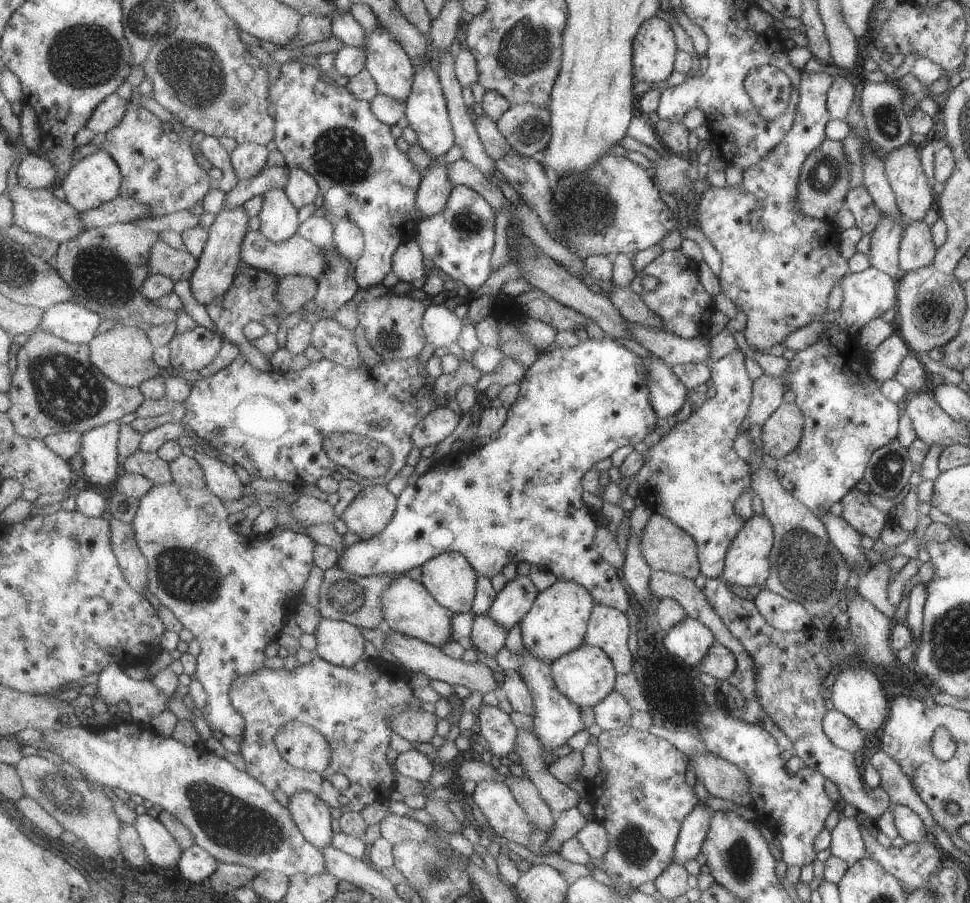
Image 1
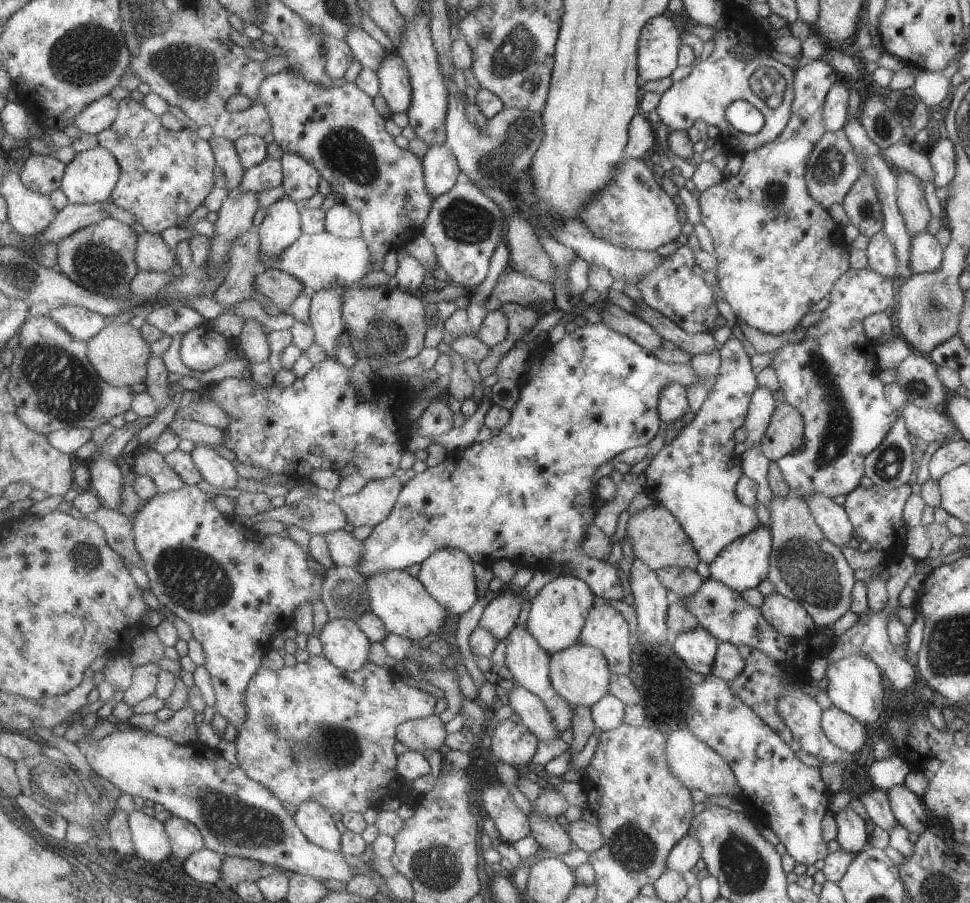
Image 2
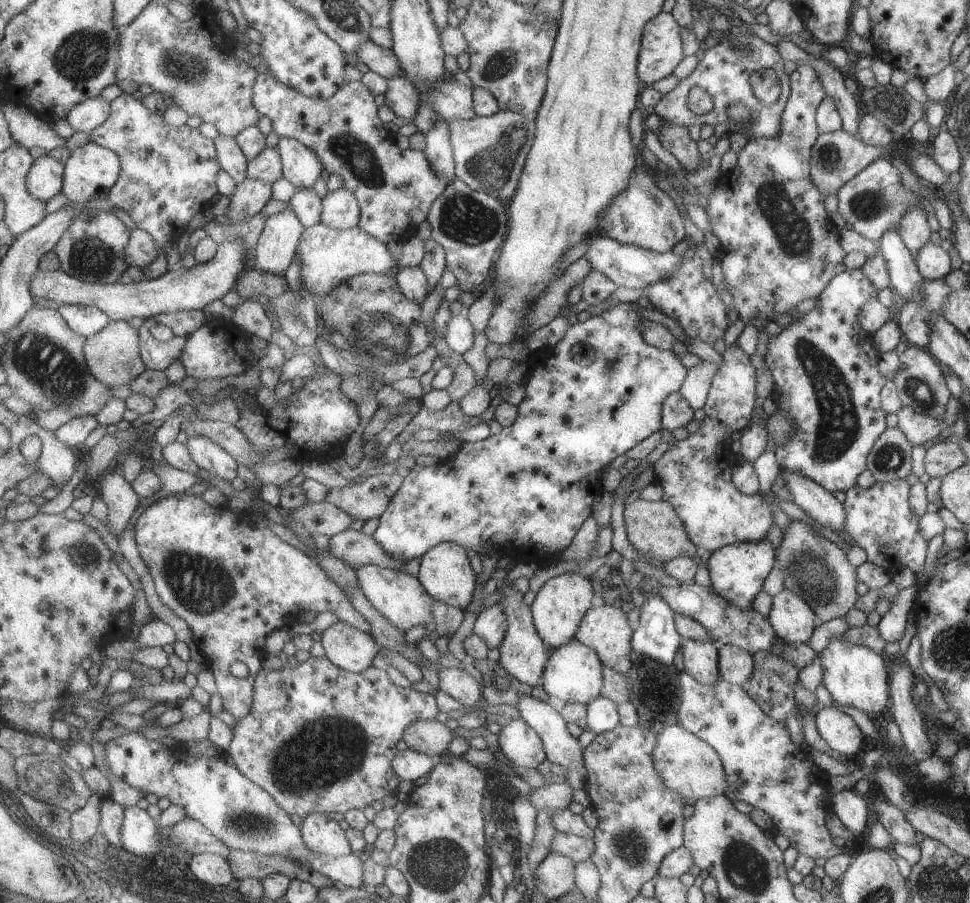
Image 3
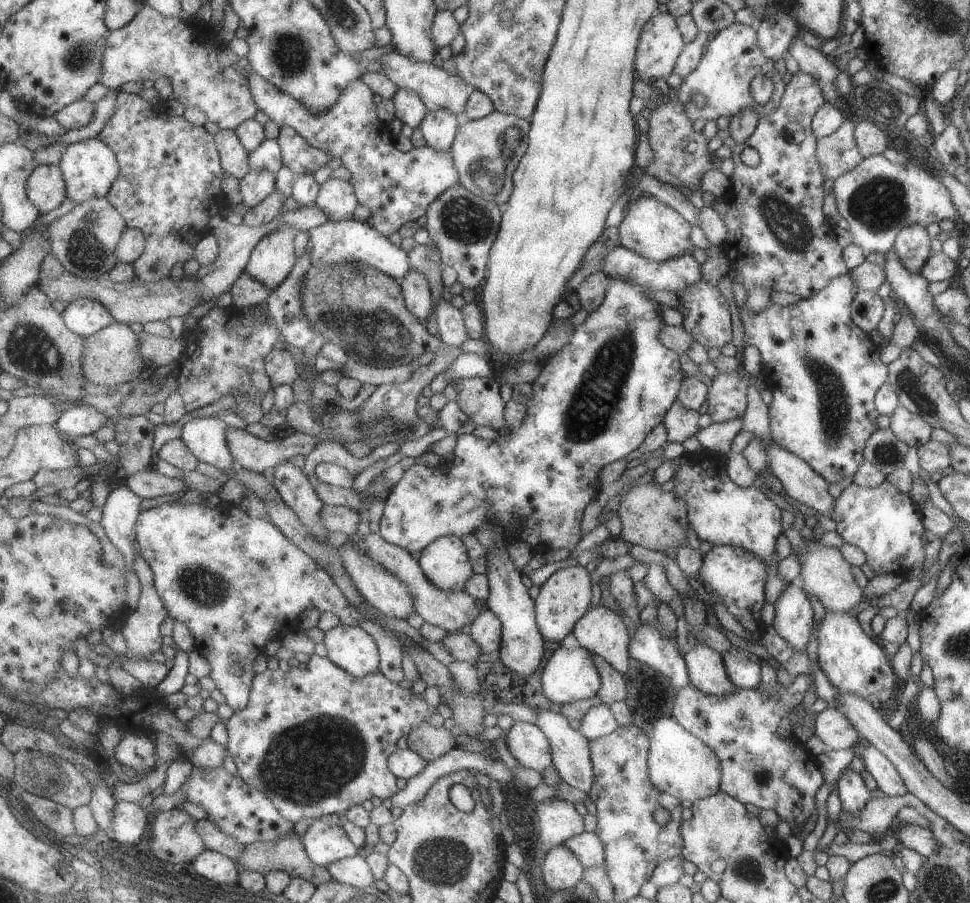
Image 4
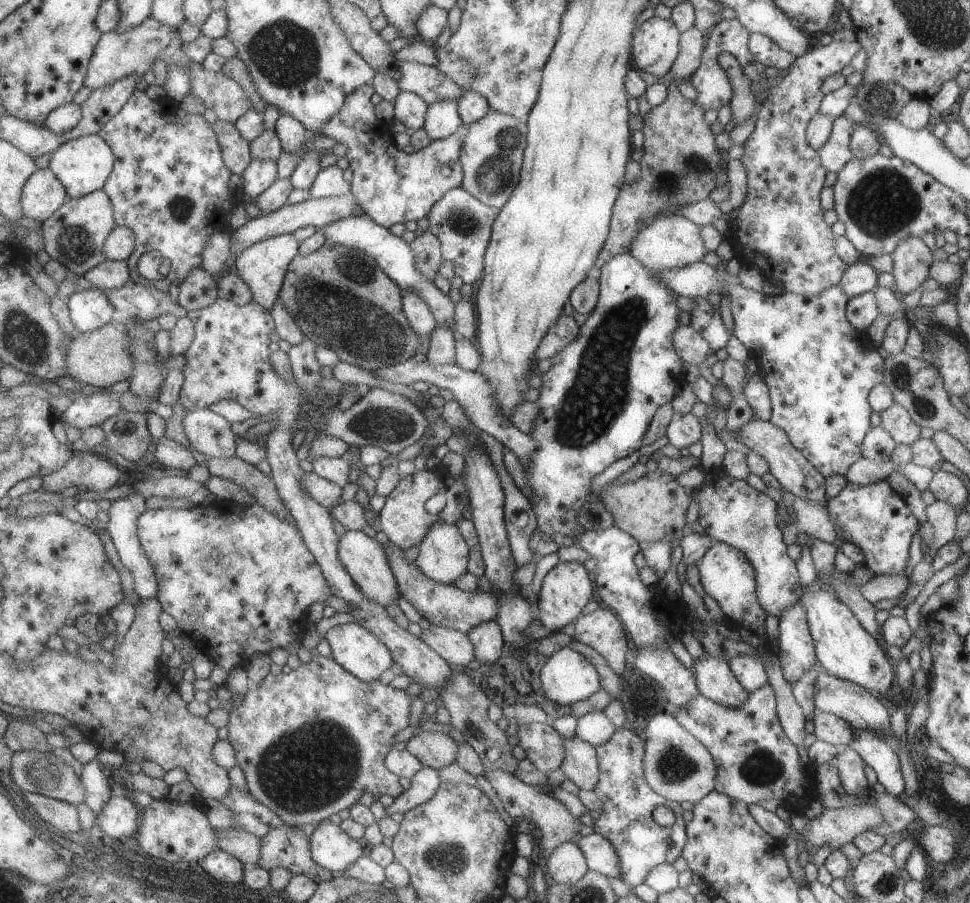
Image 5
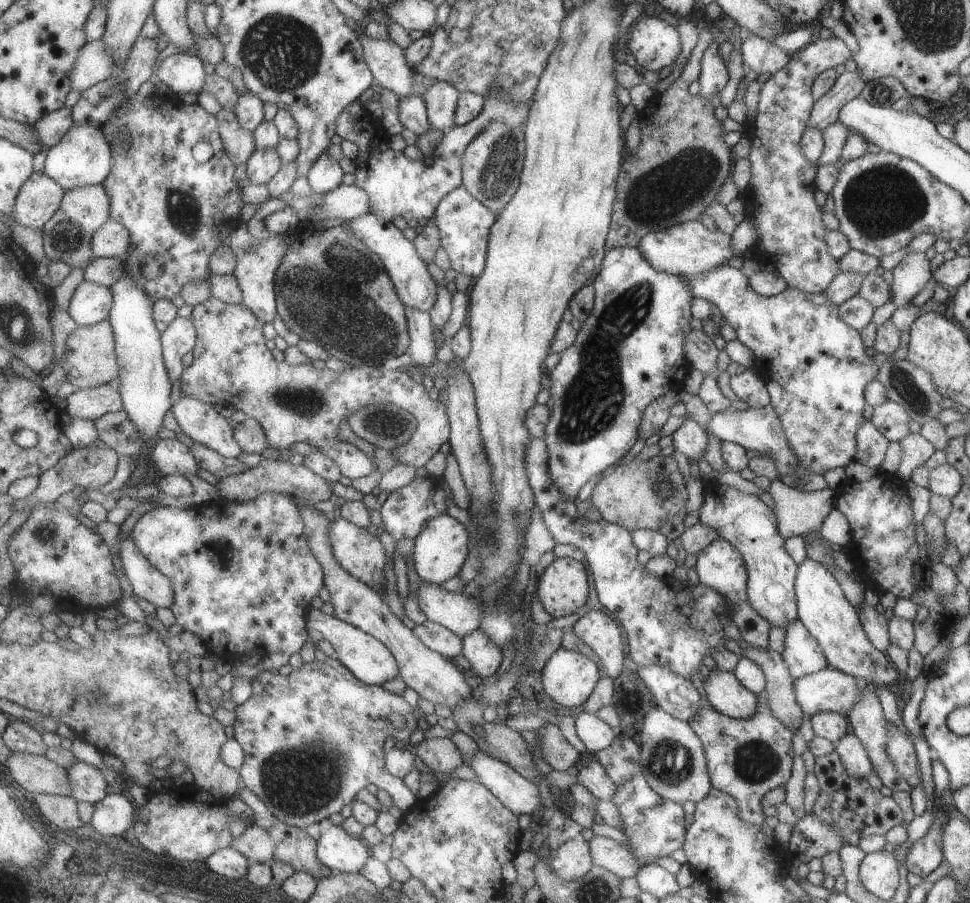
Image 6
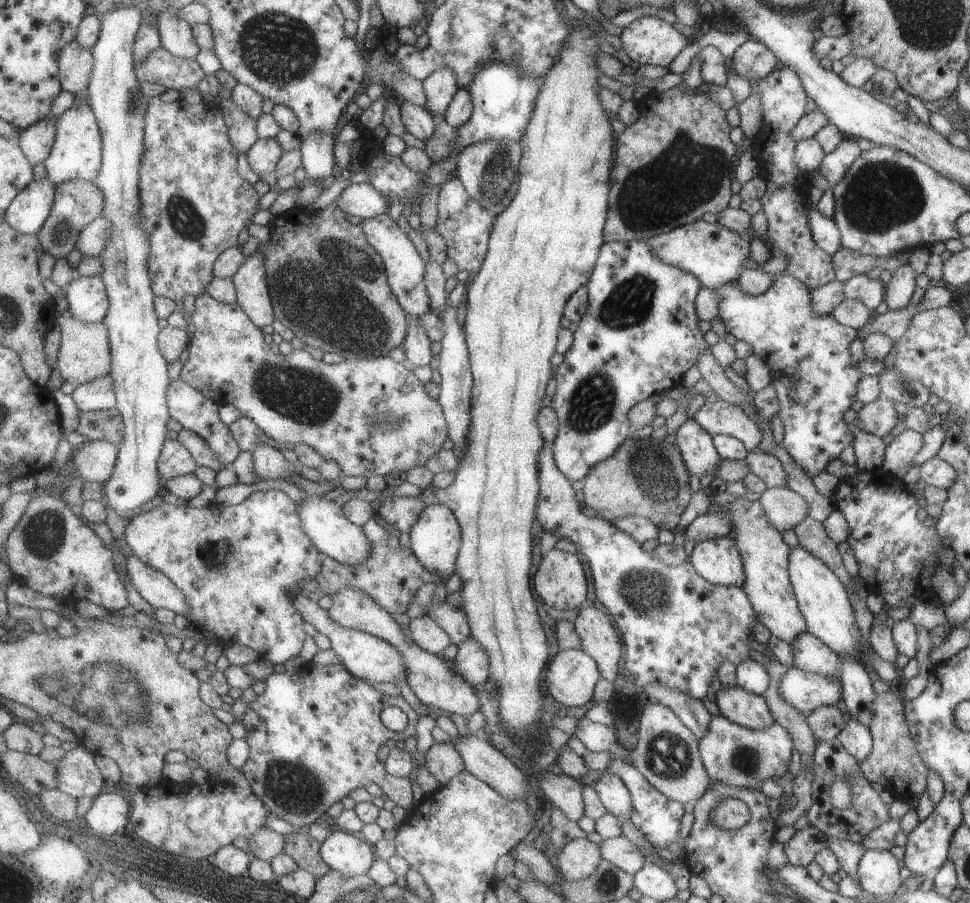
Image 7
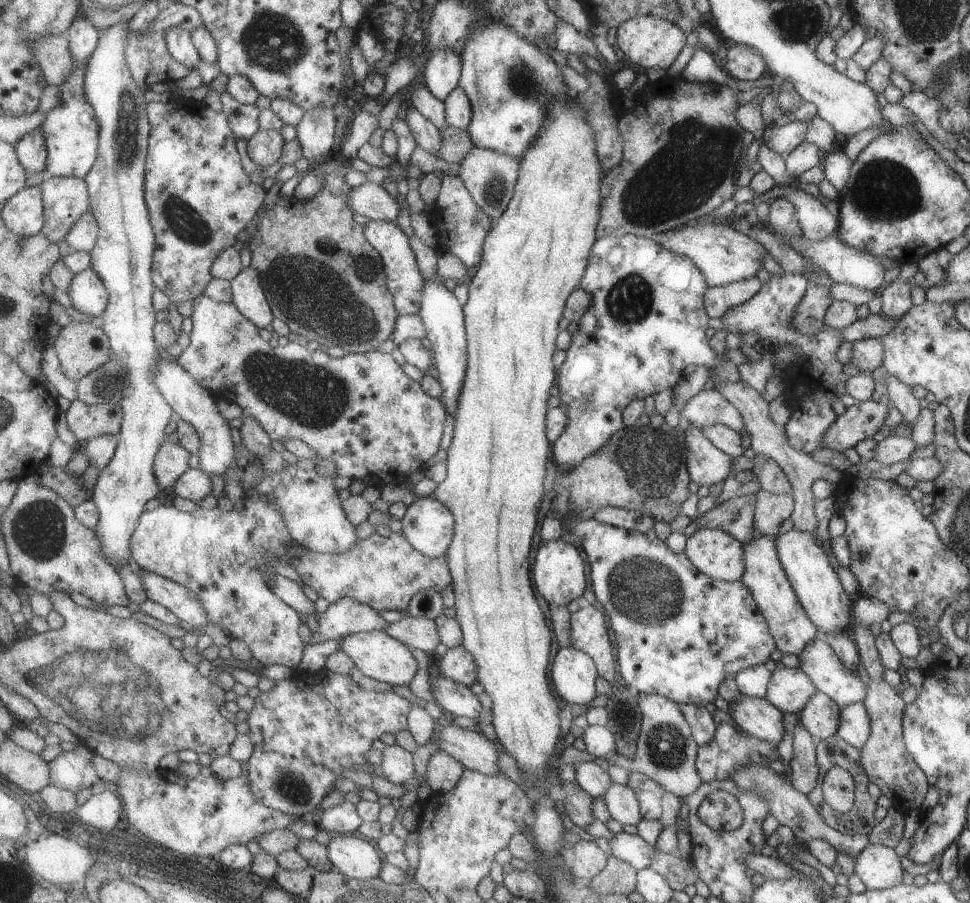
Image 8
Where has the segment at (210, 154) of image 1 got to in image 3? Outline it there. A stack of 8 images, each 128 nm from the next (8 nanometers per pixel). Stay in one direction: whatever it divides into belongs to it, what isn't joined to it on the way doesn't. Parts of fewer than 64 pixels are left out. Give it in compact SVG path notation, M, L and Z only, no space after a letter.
M221 134L215 141L219 148L219 159L223 168L239 183L243 183L249 177L249 163L251 162L243 146L237 138L230 135Z

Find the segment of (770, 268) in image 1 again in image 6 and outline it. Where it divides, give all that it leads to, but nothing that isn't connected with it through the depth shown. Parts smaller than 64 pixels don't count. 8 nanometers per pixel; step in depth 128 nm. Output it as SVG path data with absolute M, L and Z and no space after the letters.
M830 38L829 40L817 40L812 44L791 54L791 60L779 72L772 74L760 87L760 102L758 102L757 114L750 125L750 139L752 148L748 160L752 164L752 178L750 180L750 194L744 198L746 203L746 218L756 228L757 241L754 246L764 256L770 256L776 260L766 260L767 266L772 266L779 275L784 278L788 287L798 288L809 294L824 293L832 280L841 272L838 260L832 257L824 242L826 226L822 220L823 208L816 204L814 193L817 191L816 173L819 164L812 164L802 154L801 139L813 108L814 96L812 85L816 76L829 68L835 68L845 64L851 59L850 48L845 44L845 39Z

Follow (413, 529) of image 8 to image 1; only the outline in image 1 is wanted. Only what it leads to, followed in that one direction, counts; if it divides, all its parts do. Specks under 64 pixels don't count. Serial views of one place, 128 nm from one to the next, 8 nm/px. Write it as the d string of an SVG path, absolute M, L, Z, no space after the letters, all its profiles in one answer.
M446 552L423 567L424 585L456 614L472 612L478 594L478 575L468 556Z

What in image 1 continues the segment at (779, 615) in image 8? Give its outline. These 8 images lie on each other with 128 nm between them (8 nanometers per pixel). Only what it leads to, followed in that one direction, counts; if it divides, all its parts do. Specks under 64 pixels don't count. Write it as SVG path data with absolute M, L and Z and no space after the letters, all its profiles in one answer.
M740 348L709 364L709 370L710 383L716 389L716 396L706 400L688 420L678 422L658 444L654 444L643 456L644 465L635 475L640 486L639 495L653 513L662 514L692 536L698 546L701 574L706 579L720 578L721 565L725 563L730 544L746 524L746 520L736 513L734 504L740 494L751 486L751 471L748 463L736 453L735 442L740 425L749 412L754 384L746 371L745 357Z

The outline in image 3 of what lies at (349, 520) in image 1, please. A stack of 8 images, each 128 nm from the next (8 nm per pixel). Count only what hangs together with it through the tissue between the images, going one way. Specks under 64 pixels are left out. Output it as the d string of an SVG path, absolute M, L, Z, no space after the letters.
M379 473L357 485L331 489L326 500L351 513L354 518L368 522L384 516L404 483L402 474Z

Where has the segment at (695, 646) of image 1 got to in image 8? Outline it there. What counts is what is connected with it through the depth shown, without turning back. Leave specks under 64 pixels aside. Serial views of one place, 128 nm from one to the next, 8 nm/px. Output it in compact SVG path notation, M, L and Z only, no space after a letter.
M738 696L736 702L729 704L732 720L744 733L777 746L786 733L784 714L768 703L766 698Z

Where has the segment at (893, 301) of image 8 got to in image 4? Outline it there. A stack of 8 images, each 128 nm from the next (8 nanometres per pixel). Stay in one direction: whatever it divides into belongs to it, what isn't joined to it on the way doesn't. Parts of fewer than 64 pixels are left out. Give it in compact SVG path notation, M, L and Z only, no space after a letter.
M913 224L898 233L894 248L904 266L909 271L920 274L925 260L932 254L930 242L931 238L928 237L926 227Z

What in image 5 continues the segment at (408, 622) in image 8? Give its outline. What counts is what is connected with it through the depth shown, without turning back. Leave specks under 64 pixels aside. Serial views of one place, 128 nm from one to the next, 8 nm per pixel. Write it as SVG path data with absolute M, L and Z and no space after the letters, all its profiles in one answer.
M433 625L423 632L423 640L454 666L466 668L477 660L476 646L468 633Z

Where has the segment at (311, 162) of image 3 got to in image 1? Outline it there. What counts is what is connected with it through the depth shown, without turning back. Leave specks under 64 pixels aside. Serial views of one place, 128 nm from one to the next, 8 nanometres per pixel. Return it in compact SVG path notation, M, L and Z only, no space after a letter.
M288 166L288 170L292 170L292 172L290 172L290 183L286 192L295 202L295 206L301 210L316 202L318 196L322 194L322 186L316 180L316 176L312 176L308 170L296 168L296 166Z

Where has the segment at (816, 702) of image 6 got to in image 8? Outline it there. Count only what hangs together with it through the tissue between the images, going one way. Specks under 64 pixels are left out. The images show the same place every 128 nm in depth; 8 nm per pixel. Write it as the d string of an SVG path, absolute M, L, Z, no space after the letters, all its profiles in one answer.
M776 668L772 672L766 700L783 714L799 716L802 708L816 692L812 680L799 668Z

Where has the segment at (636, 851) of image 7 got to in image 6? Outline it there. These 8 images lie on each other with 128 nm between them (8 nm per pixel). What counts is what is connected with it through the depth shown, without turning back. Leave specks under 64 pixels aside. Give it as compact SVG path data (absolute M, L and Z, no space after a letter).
M594 835L589 841L594 866L604 867L621 879L635 877L640 866L626 844L611 837Z

